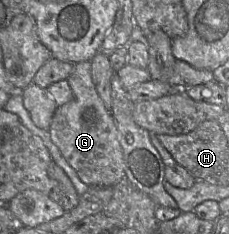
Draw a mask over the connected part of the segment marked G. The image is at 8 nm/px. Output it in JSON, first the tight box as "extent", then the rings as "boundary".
{"extent":[48,61,127,187],"boundary":[[[90,61],[75,63],[67,81],[74,96],[71,101],[58,106],[54,113],[48,129],[52,142],[88,186],[113,187],[127,181],[117,125],[92,81]]]}

